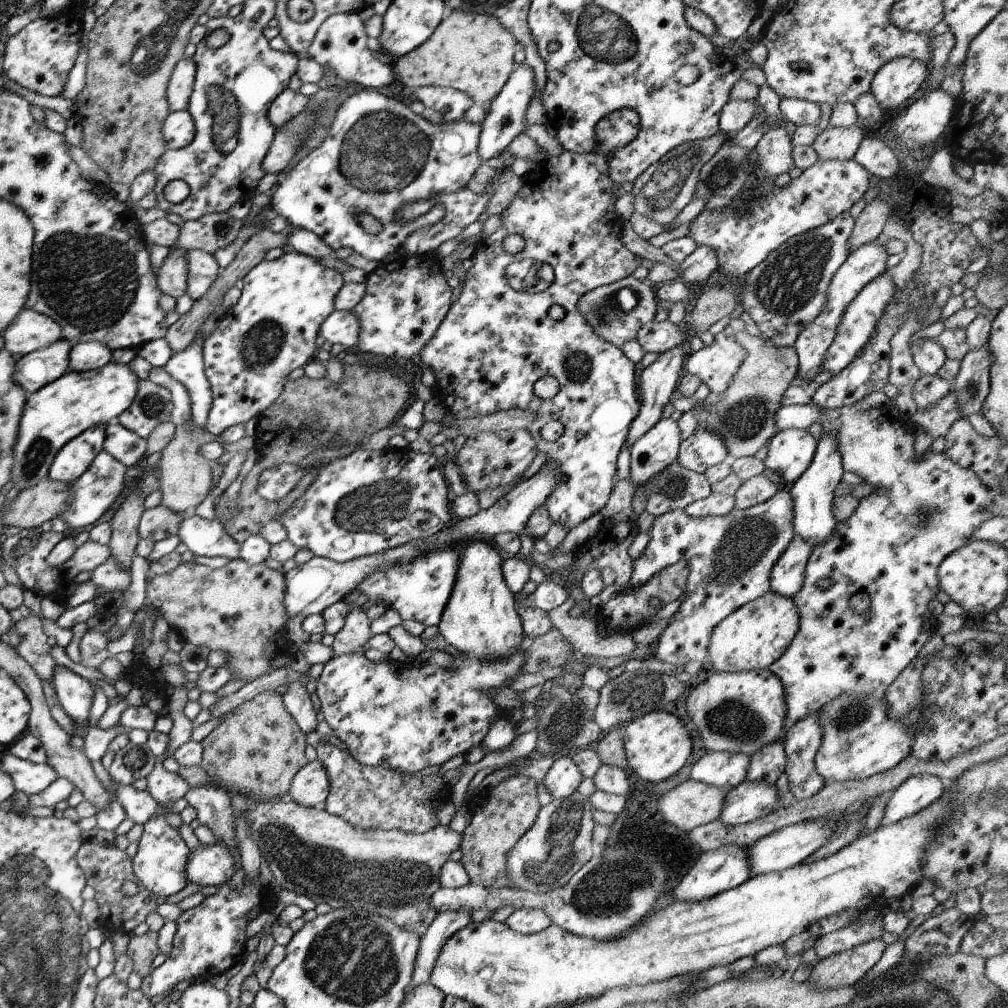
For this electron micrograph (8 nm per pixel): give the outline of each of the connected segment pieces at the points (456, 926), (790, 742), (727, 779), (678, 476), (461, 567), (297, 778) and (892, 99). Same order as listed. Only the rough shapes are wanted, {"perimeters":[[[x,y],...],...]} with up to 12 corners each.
{"perimeters":[[[436,913],[418,942],[406,992],[427,983],[443,943],[469,924],[470,913]],[[818,712],[788,726],[782,740],[787,788],[797,801],[825,785],[814,756]],[[706,751],[690,778],[727,792],[746,780],[750,756]],[[673,461],[637,489],[656,517],[705,498],[710,484]],[[457,542],[438,633],[470,659],[528,641],[501,574],[504,555]],[[316,758],[293,775],[287,799],[320,806],[328,774]],[[892,58],[869,92],[883,110],[903,106],[925,80],[925,62]]]}

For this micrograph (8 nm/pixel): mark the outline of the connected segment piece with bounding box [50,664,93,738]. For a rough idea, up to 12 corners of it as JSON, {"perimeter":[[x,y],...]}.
{"perimeter":[[54,665],[50,686],[71,720],[85,736],[93,691],[89,681]]}

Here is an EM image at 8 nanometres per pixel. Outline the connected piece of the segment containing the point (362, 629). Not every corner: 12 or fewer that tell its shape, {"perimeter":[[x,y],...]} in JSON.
{"perimeter":[[350,603],[334,634],[335,657],[359,653],[371,638],[364,611]]}

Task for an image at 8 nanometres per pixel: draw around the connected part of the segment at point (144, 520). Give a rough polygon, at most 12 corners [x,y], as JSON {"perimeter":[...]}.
{"perimeter":[[161,503],[145,509],[138,538],[178,534],[183,515]]}

